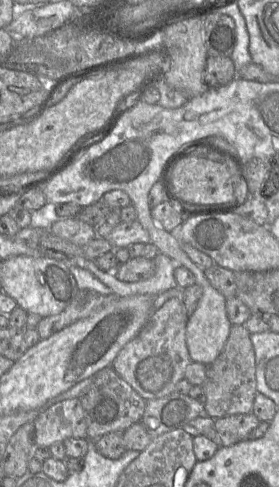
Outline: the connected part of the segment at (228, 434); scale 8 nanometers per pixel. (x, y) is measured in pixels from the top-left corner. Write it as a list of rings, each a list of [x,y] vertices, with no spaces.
[[[251,412],[215,419],[213,426],[221,438],[222,446],[230,446],[248,439],[248,435],[259,424],[260,420]]]

